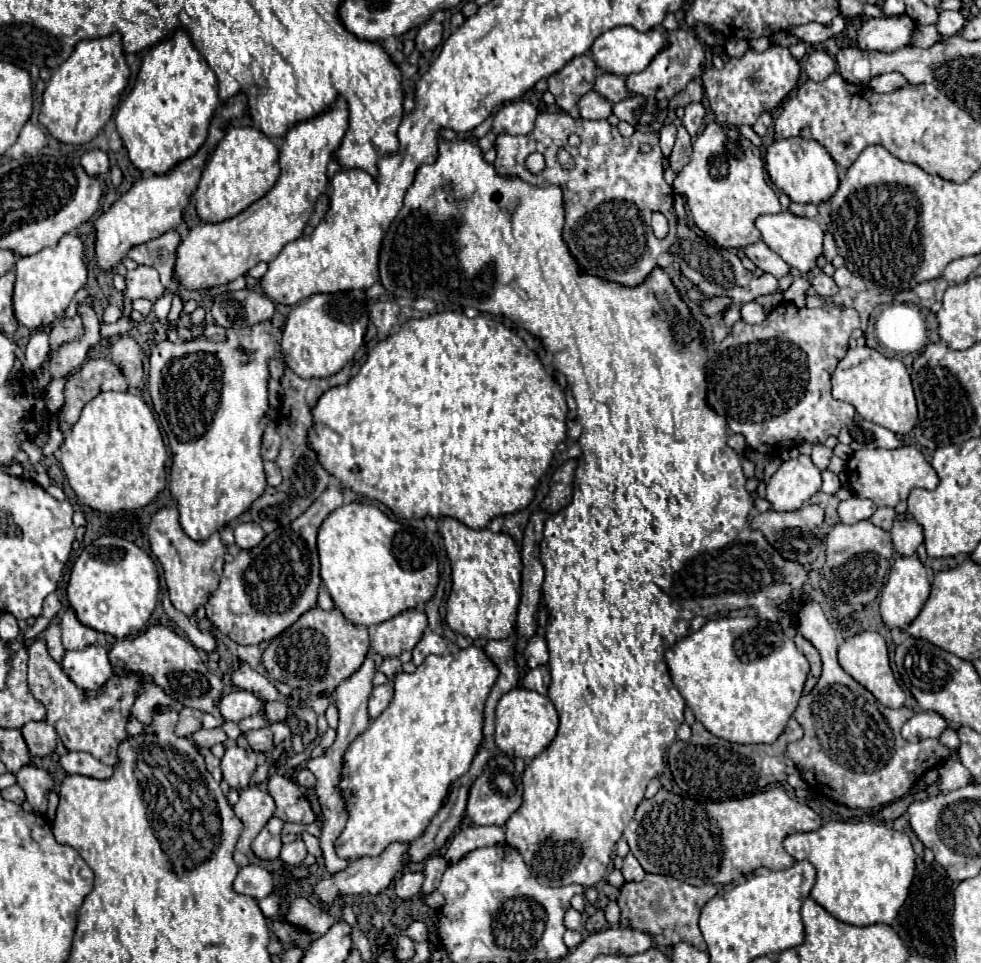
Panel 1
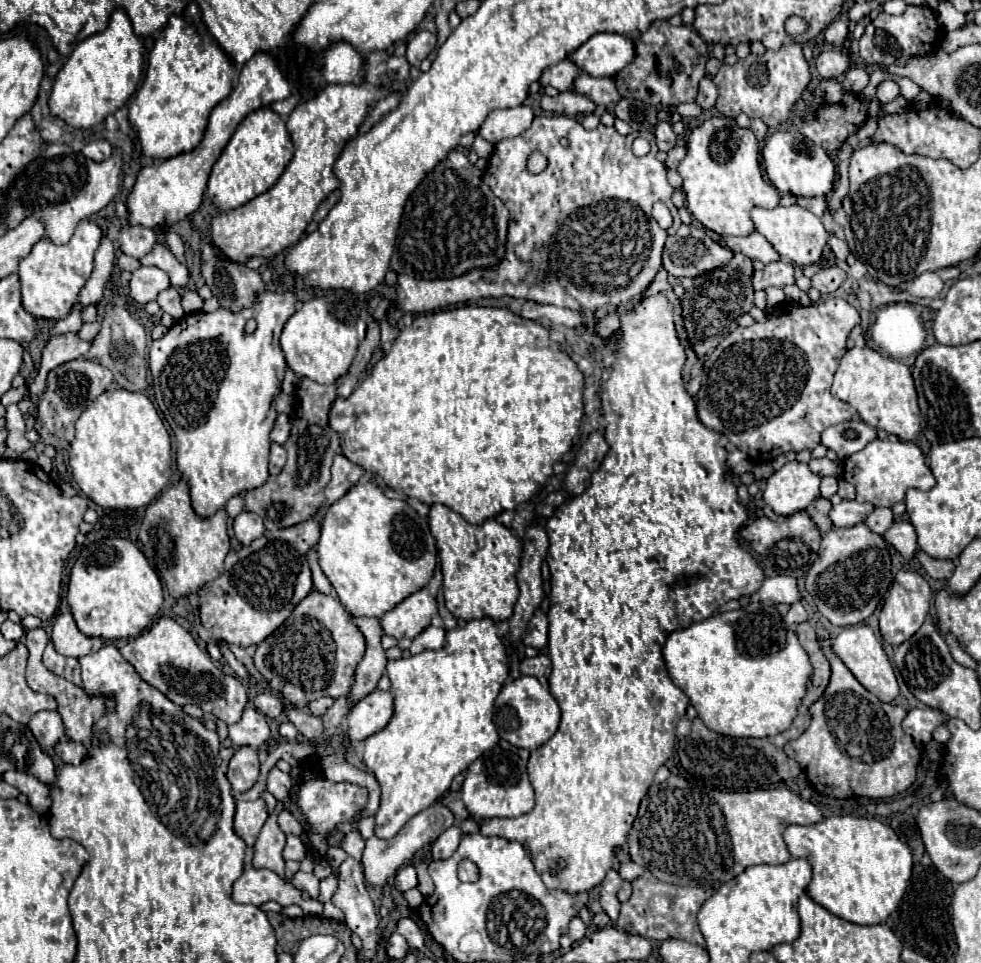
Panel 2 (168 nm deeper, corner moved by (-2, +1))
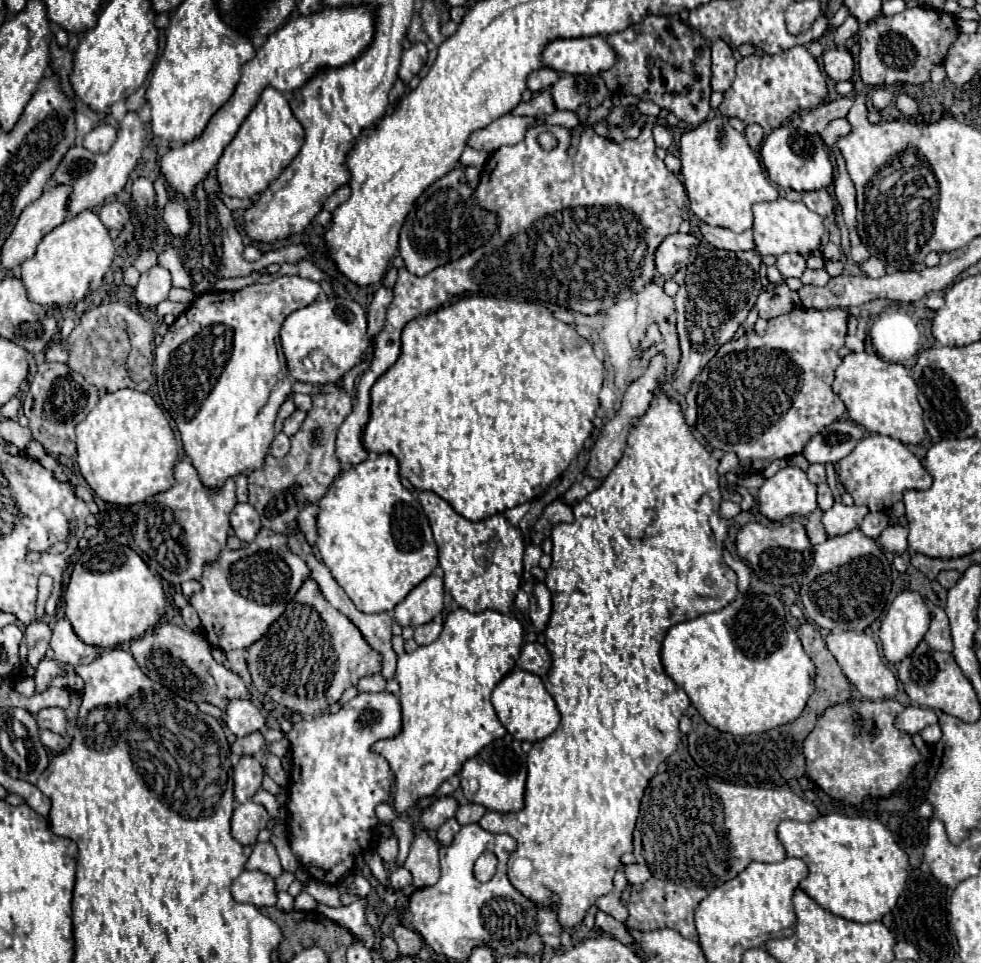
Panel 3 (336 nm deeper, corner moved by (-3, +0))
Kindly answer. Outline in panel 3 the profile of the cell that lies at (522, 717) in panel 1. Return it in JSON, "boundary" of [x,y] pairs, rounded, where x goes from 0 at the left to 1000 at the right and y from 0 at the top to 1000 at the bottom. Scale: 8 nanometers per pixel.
{"boundary":[[[521,696],[503,717],[501,721],[503,735],[511,748],[511,752],[527,766],[527,768],[539,768],[547,771],[564,762],[564,758],[570,754],[570,737],[566,733],[564,723],[556,717],[554,706],[541,698],[535,696]]]}

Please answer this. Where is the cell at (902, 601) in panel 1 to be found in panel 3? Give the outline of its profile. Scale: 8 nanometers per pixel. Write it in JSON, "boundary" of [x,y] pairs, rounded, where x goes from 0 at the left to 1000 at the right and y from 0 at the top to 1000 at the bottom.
{"boundary":[[[920,613],[910,623],[898,646],[896,663],[902,683],[908,690],[925,683],[941,665],[947,652],[947,644],[947,631],[943,629],[939,617],[931,613]]]}

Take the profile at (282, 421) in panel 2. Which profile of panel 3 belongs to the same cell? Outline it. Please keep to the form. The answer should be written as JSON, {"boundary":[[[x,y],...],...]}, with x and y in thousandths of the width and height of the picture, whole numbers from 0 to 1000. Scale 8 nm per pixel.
{"boundary":[[[301,426],[293,436],[291,436],[291,440],[288,440],[288,449],[293,451],[293,453],[299,453],[303,447],[305,447],[305,442],[307,442],[307,438],[313,434],[313,428],[307,428],[307,426]]]}

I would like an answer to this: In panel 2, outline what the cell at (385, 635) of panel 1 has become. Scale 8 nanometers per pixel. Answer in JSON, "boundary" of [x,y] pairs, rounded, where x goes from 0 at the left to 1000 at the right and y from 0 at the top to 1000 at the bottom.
{"boundary":[[[432,610],[430,614],[424,614],[422,618],[406,626],[406,630],[396,634],[387,643],[387,649],[391,657],[402,664],[410,661],[422,664],[438,649],[442,637],[444,637],[444,622],[438,620],[436,612]]]}

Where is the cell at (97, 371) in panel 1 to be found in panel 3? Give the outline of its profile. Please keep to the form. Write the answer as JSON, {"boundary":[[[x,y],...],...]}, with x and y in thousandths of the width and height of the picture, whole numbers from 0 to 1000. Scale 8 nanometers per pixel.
{"boundary":[[[44,376],[40,378],[40,384],[32,397],[30,409],[23,415],[23,428],[30,434],[30,447],[34,455],[40,457],[52,474],[76,474],[76,440],[83,438],[97,424],[99,415],[101,415],[101,405],[89,399],[89,395],[85,395],[85,390],[81,390],[78,386],[72,386],[68,378]]]}

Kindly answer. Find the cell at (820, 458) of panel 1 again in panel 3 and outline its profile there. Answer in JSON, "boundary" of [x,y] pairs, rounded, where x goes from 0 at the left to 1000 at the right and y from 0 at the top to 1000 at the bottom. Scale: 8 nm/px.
{"boundary":[[[827,482],[827,484],[823,486],[823,496],[825,496],[829,503],[841,501],[841,484],[839,484],[839,482]]]}

